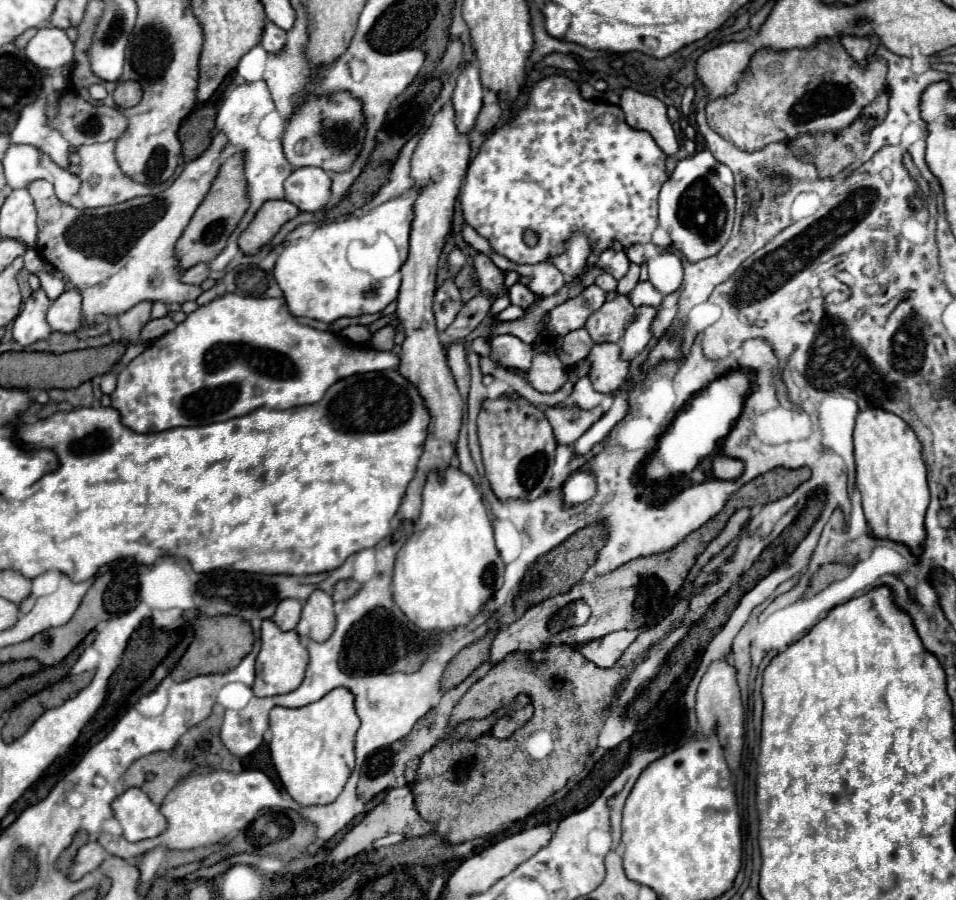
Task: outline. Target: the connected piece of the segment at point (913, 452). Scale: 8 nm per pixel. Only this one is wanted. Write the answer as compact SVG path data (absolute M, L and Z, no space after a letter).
M868 406L856 416L854 458L856 488L862 494L862 508L872 534L906 544L914 554L920 554L926 536L924 516L930 504L930 492L920 442L914 430L896 414Z

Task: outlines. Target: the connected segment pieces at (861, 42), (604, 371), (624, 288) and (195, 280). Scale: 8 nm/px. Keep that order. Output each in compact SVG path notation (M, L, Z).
M840 36L840 42L848 50L848 54L864 68L866 66L866 60L868 60L870 40L868 38L858 38L858 36Z
M608 342L594 344L586 362L590 366L588 378L592 388L602 394L610 394L620 388L630 370L630 364L620 358L620 346Z
M630 262L630 270L628 270L628 274L618 282L616 292L618 292L618 294L628 294L628 292L638 284L638 274L640 274L640 266L634 264L634 262Z
M196 264L196 266L188 268L188 270L180 276L180 282L186 282L186 284L202 284L208 276L210 276L208 264Z

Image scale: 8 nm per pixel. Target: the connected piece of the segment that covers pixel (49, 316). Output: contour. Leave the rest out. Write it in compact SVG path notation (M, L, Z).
M66 290L60 294L46 312L46 320L56 332L70 332L70 328L78 328L82 322L80 312L82 296L76 290Z

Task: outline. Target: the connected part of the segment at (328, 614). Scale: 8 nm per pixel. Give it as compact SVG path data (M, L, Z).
M314 590L312 596L306 600L306 604L302 608L302 618L300 618L298 626L296 626L296 632L302 638L306 634L310 640L322 642L322 640L326 640L334 632L334 620L336 620L336 616L334 616L334 602L332 602L330 594L326 594L324 590Z

